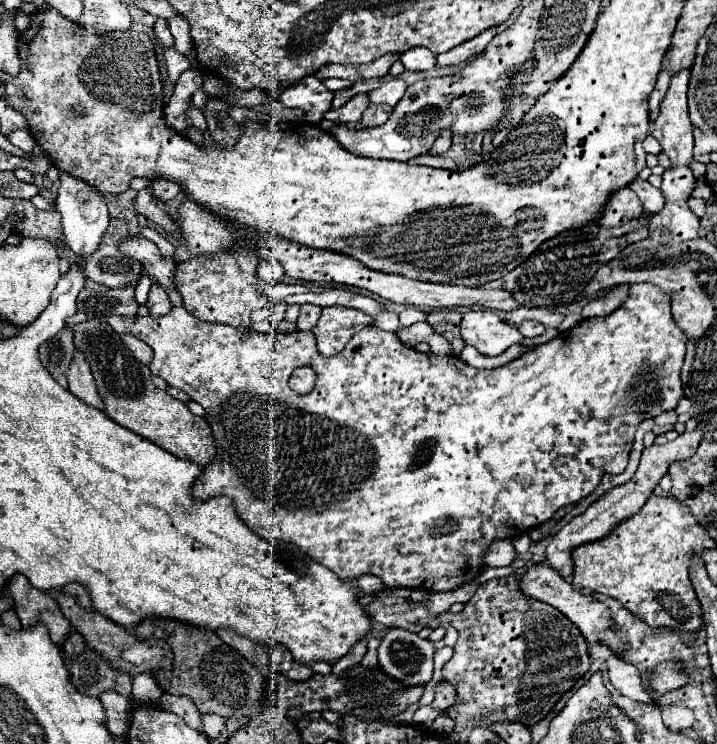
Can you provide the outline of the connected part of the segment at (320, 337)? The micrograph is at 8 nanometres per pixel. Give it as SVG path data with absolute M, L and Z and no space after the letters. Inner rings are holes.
M325 307L317 325L311 329L317 339L319 355L337 355L347 341L367 325L373 325L373 319L371 315L363 315L363 311L349 307Z

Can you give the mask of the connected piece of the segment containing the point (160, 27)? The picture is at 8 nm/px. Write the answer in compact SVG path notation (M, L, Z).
M157 19L157 23L155 23L155 35L157 35L157 39L165 45L165 47L169 47L171 43L173 43L173 37L171 37L171 31L169 31L169 25L167 25L167 19Z

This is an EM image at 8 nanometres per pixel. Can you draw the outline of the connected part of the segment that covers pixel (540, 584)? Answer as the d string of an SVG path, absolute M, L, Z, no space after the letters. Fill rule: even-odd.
M545 563L529 565L527 571L525 571L523 575L519 575L517 579L519 579L521 593L523 593L525 597L543 601L543 603L547 603L547 605L559 609L571 623L577 625L577 629L581 629L581 633L583 633L583 637L585 637L587 641L601 641L601 643L609 645L611 649L623 647L625 635L611 631L611 629L613 629L611 611L609 611L601 601L597 601L595 597L583 595L583 593L577 591L573 585L569 585L567 581L563 581L563 577L561 577L559 573L555 573L555 571L551 571L549 565L545 565Z

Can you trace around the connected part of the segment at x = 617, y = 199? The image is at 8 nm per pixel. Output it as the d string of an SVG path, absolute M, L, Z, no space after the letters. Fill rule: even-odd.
M623 187L609 195L609 199L599 215L599 221L595 221L595 223L601 227L617 227L629 219L639 217L641 213L643 213L643 207L641 207L637 195L631 189Z

